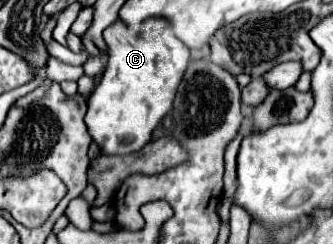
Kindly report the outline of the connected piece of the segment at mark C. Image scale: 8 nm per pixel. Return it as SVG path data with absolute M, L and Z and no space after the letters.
M149 18L137 28L131 28L121 20L117 20L115 24L105 28L103 38L107 42L107 68L103 72L99 86L89 96L85 124L89 128L93 142L101 148L101 154L107 156L133 154L151 142L155 128L173 108L177 86L189 62L189 50L185 48L185 44L181 44L181 40L177 40L177 36L171 30L171 24L163 18Z

